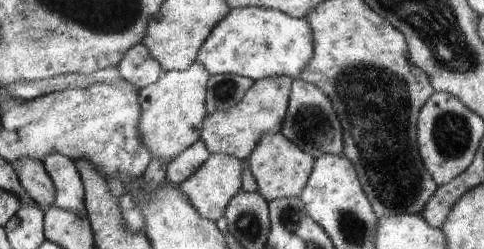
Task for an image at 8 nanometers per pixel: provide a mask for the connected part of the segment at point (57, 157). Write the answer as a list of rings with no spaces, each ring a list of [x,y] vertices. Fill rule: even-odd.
[[[52,153],[45,163],[58,189],[57,205],[62,210],[74,210],[76,214],[87,216],[84,206],[85,190],[75,161],[60,153]]]

